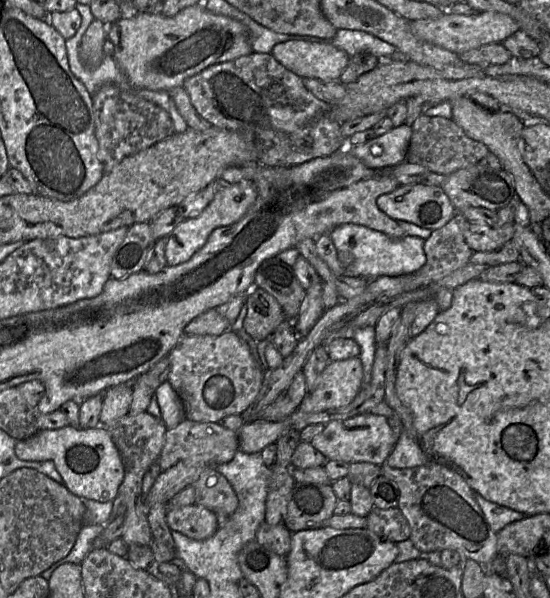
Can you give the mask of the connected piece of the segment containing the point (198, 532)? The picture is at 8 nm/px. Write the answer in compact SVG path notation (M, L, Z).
M196 503L168 509L166 523L170 530L180 532L197 541L212 537L220 527L219 517Z

